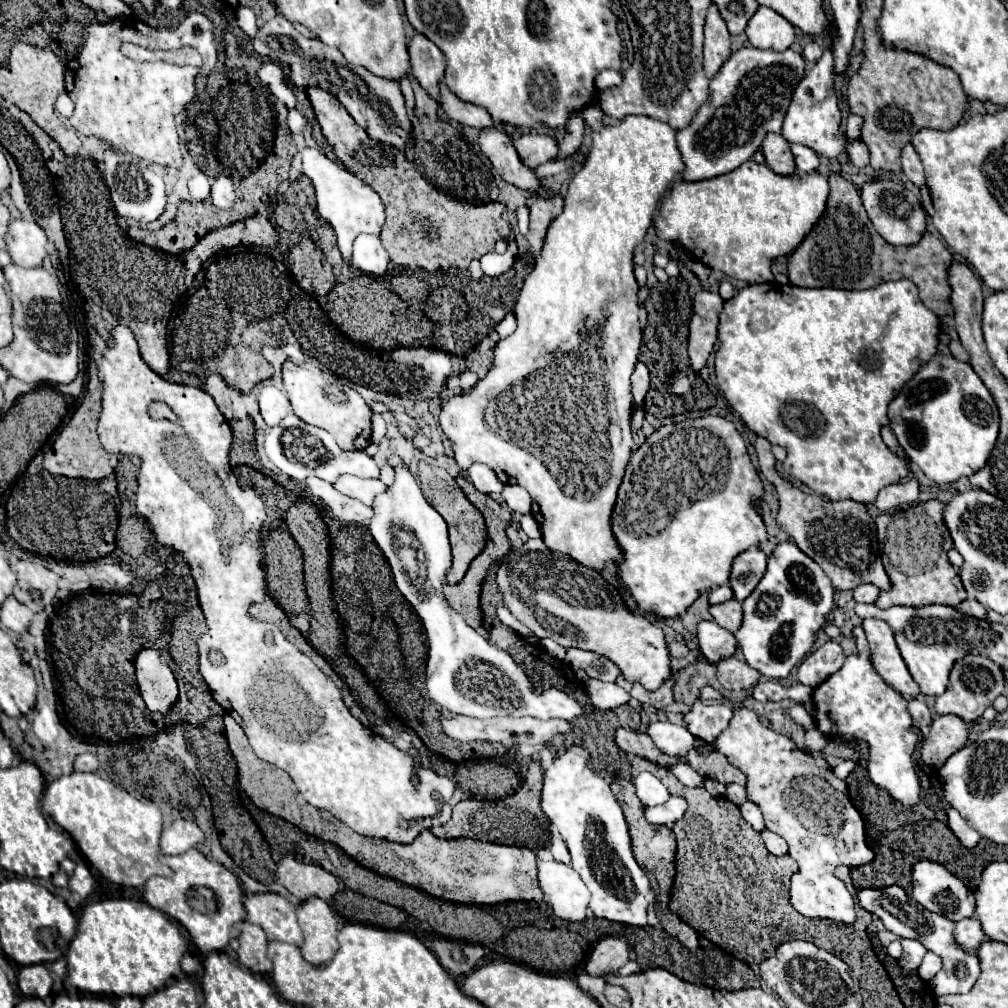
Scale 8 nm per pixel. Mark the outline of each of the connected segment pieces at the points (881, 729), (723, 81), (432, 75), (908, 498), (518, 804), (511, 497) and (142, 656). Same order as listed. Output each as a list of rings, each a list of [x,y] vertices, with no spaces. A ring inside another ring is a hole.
[[[860,624],[852,628],[858,652],[848,656],[844,666],[830,674],[822,684],[812,690],[814,722],[818,730],[830,740],[842,740],[840,744],[850,748],[860,740],[868,742],[868,776],[870,780],[888,790],[890,796],[904,806],[914,806],[920,800],[920,780],[914,770],[912,752],[916,748],[916,734],[912,732],[912,716],[908,712],[908,702],[900,692],[888,686],[878,672],[872,668],[868,640]]]
[[[752,46],[736,50],[710,80],[708,100],[698,108],[692,122],[676,132],[676,142],[686,164],[684,180],[726,174],[750,160],[762,148],[766,134],[780,134],[792,90],[802,80],[804,68],[802,56],[794,50],[774,52]]]
[[[416,34],[408,46],[412,74],[432,100],[440,100],[440,82],[446,72],[446,58],[442,50],[426,36]]]
[[[910,478],[904,486],[888,486],[880,492],[880,500],[876,506],[880,512],[888,512],[906,504],[912,504],[918,498],[918,478]]]
[[[532,762],[528,776],[520,784],[520,788],[502,798],[502,800],[476,800],[468,798],[458,802],[452,808],[452,818],[442,826],[432,826],[430,832],[438,838],[476,838],[482,842],[498,842],[498,844],[516,844],[516,846],[528,846],[536,850],[538,846],[544,846],[550,838],[546,816],[540,810],[540,776],[542,766]]]
[[[506,484],[502,496],[504,496],[504,500],[512,512],[518,512],[518,514],[530,512],[530,494],[522,486]]]
[[[142,646],[134,656],[134,672],[142,700],[148,710],[166,714],[178,698],[178,686],[168,664],[160,660],[160,654]]]

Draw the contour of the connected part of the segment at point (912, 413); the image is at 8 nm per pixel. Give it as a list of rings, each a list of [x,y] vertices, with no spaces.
[[[936,352],[932,360],[922,364],[914,378],[908,380],[906,386],[902,386],[900,392],[890,400],[888,418],[890,428],[894,430],[900,446],[906,450],[910,460],[938,484],[954,482],[960,476],[970,476],[972,472],[980,470],[986,464],[998,436],[998,408],[992,400],[990,390],[984,386],[970,364],[942,352]]]

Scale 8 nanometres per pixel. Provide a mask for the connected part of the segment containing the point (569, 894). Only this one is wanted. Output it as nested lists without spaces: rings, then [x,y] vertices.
[[[540,860],[538,880],[544,900],[552,906],[556,918],[568,922],[582,922],[586,918],[590,892],[572,866],[556,860]]]

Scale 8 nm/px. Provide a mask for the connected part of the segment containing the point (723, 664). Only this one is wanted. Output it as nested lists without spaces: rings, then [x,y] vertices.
[[[726,658],[718,664],[718,682],[726,690],[750,690],[760,680],[760,672],[750,668],[744,660]]]

